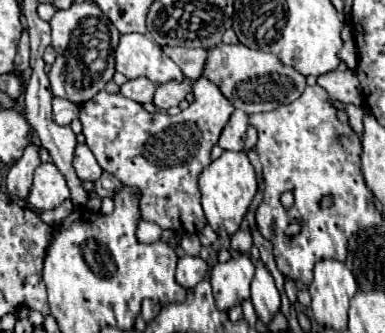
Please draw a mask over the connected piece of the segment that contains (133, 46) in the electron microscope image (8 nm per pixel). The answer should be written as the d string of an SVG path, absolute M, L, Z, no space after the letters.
M143 33L121 35L115 49L115 69L127 79L147 77L155 85L169 79L183 79L181 69L177 69L177 65L165 57L163 49Z

